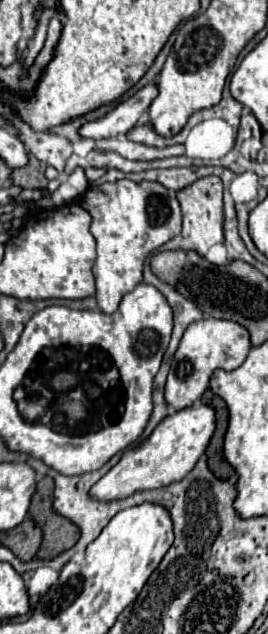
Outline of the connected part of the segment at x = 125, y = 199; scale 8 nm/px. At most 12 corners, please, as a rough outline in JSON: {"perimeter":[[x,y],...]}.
{"perimeter":[[158,182],[88,188],[96,300],[118,310],[144,260],[180,234]]}

